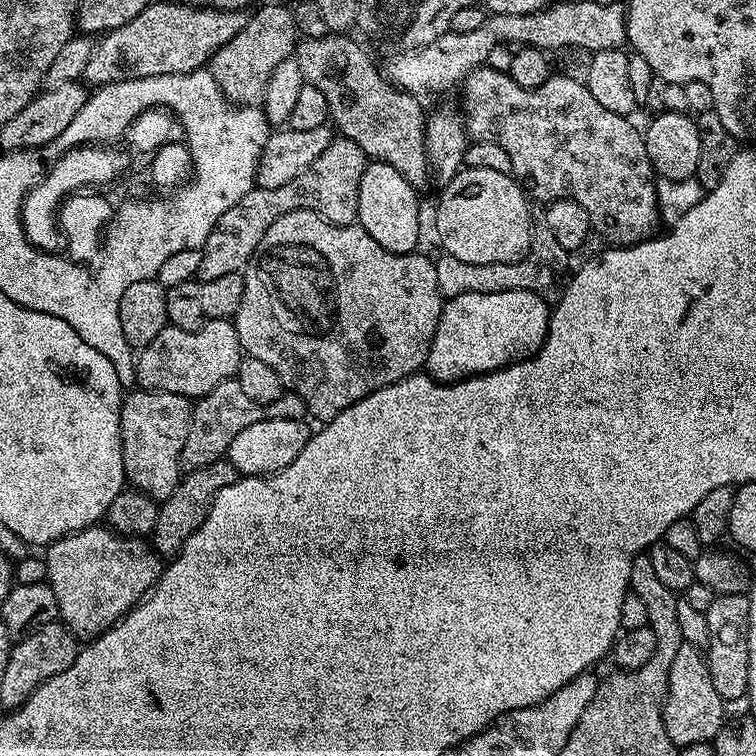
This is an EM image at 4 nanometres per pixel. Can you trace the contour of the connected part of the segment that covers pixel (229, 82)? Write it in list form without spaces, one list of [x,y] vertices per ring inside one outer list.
[[[264,4],[258,8],[249,15],[246,26],[242,26],[242,30],[238,30],[238,34],[234,34],[234,38],[222,46],[222,50],[215,52],[210,61],[214,82],[218,82],[222,94],[229,102],[241,108],[263,105],[266,86],[274,70],[278,70],[278,65],[295,53],[298,43],[291,7]]]

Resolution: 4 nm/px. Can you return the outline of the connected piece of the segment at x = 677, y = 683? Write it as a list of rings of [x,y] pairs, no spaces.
[[[692,644],[678,646],[678,655],[670,665],[670,678],[668,679],[668,696],[664,699],[664,725],[666,734],[670,734],[670,742],[674,742],[679,749],[691,744],[706,744],[715,740],[718,730],[725,722],[723,698],[714,690],[714,682],[710,682],[710,670],[705,653]]]

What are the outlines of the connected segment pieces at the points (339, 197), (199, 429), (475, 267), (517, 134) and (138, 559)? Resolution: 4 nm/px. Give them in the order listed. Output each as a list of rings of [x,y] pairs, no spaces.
[[[334,138],[318,158],[294,182],[277,188],[257,187],[247,192],[241,200],[210,230],[202,254],[202,266],[198,266],[197,277],[201,280],[222,278],[222,274],[240,272],[248,265],[248,259],[255,252],[262,234],[282,214],[295,208],[305,208],[317,212],[332,224],[355,224],[358,221],[358,186],[362,186],[362,174],[370,160],[354,141]]]
[[[235,378],[214,386],[204,396],[199,397],[192,404],[192,417],[190,418],[190,430],[186,434],[186,446],[182,446],[181,465],[191,470],[201,468],[207,464],[213,464],[227,453],[230,442],[246,430],[246,426],[254,426],[254,422],[262,422],[270,418],[286,418],[287,420],[304,420],[308,416],[308,408],[293,392],[285,391],[270,405],[250,402],[250,398],[238,386]]]
[[[547,230],[537,231],[528,253],[513,264],[471,264],[447,254],[435,257],[440,295],[451,298],[458,294],[498,294],[502,290],[530,290],[543,293],[564,272],[570,260],[569,253],[558,246],[558,238]]]
[[[481,66],[473,68],[464,77],[462,87],[464,87],[464,112],[462,111],[462,119],[469,137],[472,140],[495,142],[498,146],[502,146],[502,150],[506,150],[506,154],[510,154],[511,175],[533,201],[573,200],[574,202],[578,202],[586,209],[586,214],[590,214],[593,229],[597,233],[601,232],[608,239],[607,243],[612,246],[639,244],[640,241],[651,240],[653,236],[657,235],[659,228],[656,227],[662,224],[662,217],[660,215],[660,207],[656,201],[656,180],[654,179],[652,163],[646,154],[646,146],[644,145],[644,137],[641,129],[639,127],[636,129],[631,124],[633,121],[629,117],[619,116],[618,114],[614,114],[614,110],[606,110],[606,106],[601,106],[594,99],[594,94],[590,94],[588,85],[583,79],[575,80],[572,76],[556,76],[556,74],[552,74],[549,75],[546,82],[542,82],[540,88],[523,88],[522,86],[518,86],[518,82],[514,82],[508,73],[499,72],[487,66]]]
[[[108,526],[84,528],[64,536],[47,545],[45,552],[46,582],[58,598],[59,619],[78,638],[101,636],[147,597],[162,571],[161,557],[143,539],[122,536]]]

